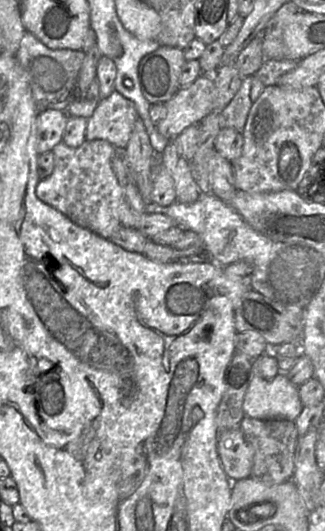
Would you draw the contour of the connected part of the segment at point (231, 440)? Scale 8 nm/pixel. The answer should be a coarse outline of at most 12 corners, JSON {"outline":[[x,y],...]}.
{"outline":[[240,428],[220,434],[218,455],[231,480],[250,476],[254,450]]}

